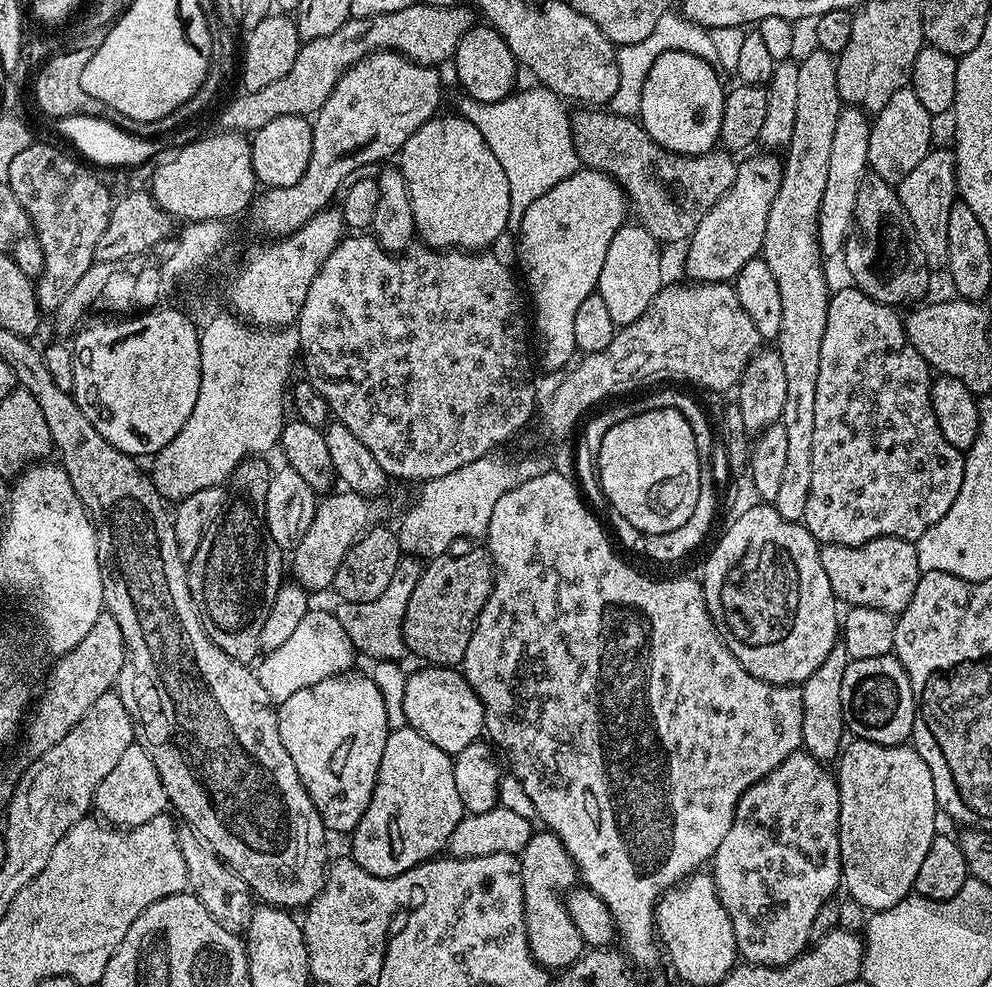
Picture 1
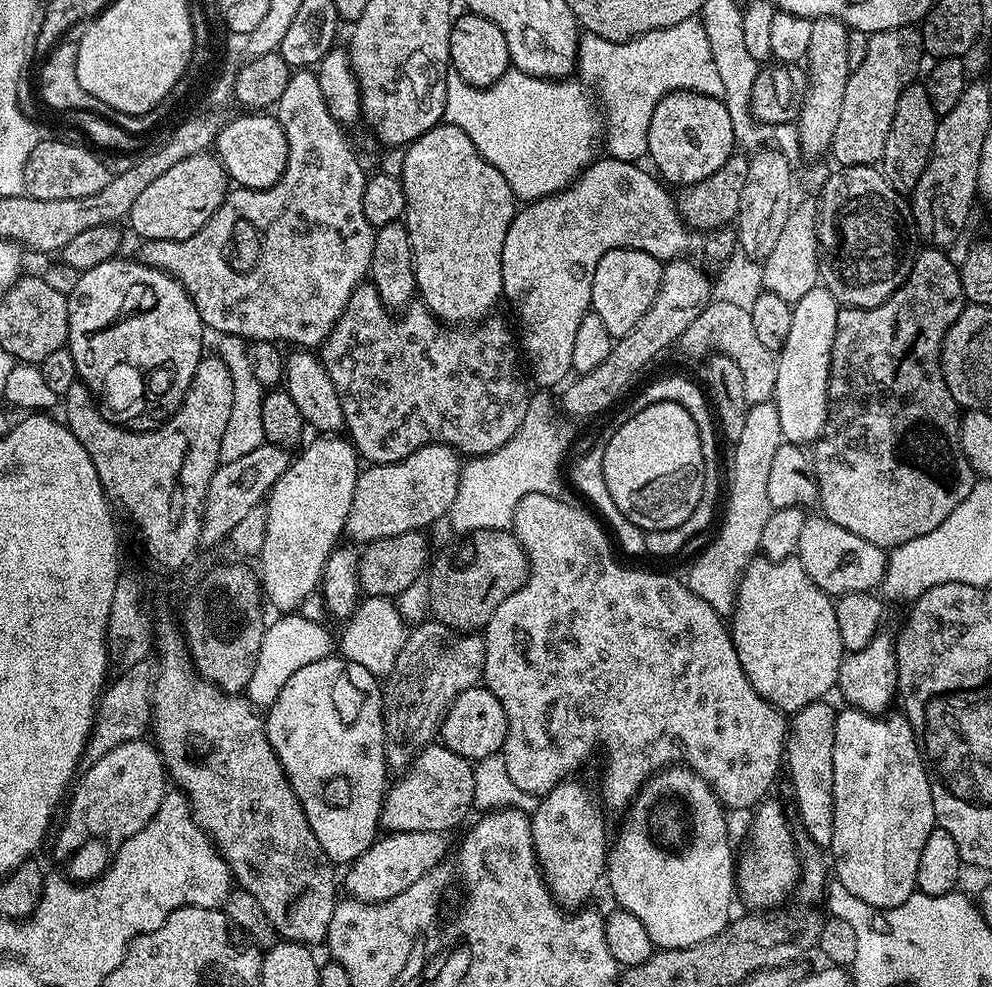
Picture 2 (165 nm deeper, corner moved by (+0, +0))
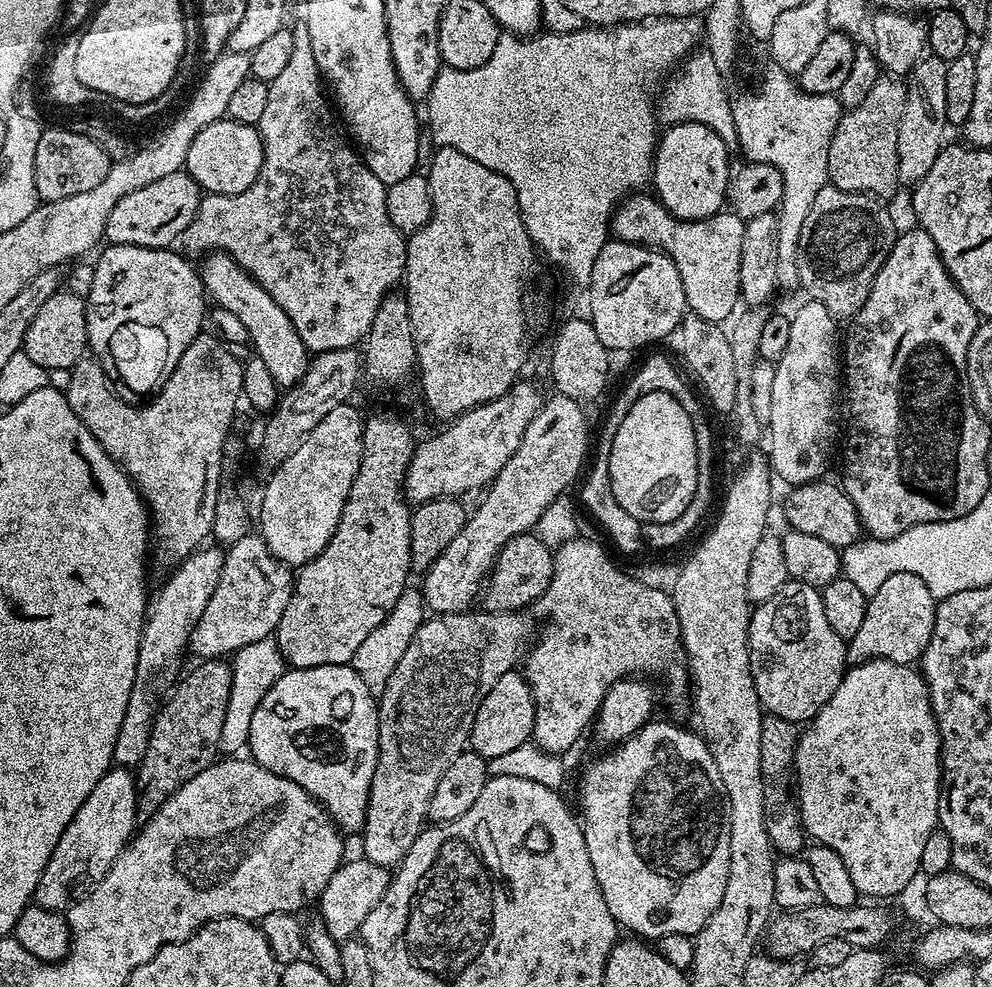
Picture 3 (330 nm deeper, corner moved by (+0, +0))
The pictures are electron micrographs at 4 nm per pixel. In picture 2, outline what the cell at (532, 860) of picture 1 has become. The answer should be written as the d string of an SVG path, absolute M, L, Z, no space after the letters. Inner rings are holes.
M576 778L562 781L554 790L539 797L537 809L530 813L532 821L532 845L536 851L536 861L540 863L540 873L544 876L544 885L556 899L556 903L565 910L579 910L589 903L596 883L601 883L606 872L608 849L610 847L610 828L604 825L604 812L601 801Z

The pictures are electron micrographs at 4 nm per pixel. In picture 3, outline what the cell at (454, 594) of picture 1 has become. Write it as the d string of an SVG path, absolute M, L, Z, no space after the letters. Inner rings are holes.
M532 532L510 538L496 557L482 589L482 608L485 612L515 612L531 605L550 586L554 574L554 552Z

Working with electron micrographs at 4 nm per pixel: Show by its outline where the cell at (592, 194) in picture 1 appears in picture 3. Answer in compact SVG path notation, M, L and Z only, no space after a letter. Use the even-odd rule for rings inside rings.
M637 190L621 199L612 213L611 235L617 240L625 240L628 244L643 244L645 248L655 248L667 254L674 266L678 266L678 274L682 274L682 290L686 294L687 311L691 315L723 325L737 311L736 304L741 303L740 263L746 221L731 210L721 210L710 218L701 220L679 220L666 210L666 206L660 203L655 195L647 196L646 193L647 191Z

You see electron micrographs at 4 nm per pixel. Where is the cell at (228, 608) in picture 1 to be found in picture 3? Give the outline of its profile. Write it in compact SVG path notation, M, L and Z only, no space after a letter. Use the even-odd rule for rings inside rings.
M217 658L214 660L200 660L197 663L197 668L193 672L188 672L184 676L184 681L177 686L172 692L172 697L165 702L164 705L159 705L158 711L155 713L152 722L152 737L148 740L146 746L146 754L139 762L136 777L136 819L143 822L149 820L162 806L162 802L166 802L166 798L170 798L170 794L174 794L183 784L190 782L190 778L194 778L194 774L202 774L202 770L206 770L217 759L218 753L221 751L220 739L222 738L222 722L226 718L226 706L230 702L230 690L232 689L232 665L227 659Z

